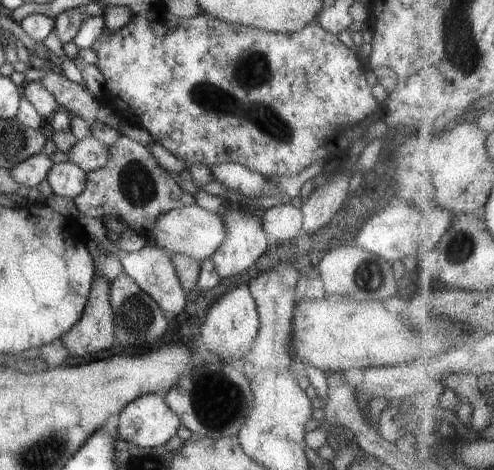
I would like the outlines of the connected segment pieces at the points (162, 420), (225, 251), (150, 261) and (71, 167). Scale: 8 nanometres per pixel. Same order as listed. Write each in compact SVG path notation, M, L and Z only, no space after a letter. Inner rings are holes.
M156 393L144 394L129 402L117 420L117 437L140 447L163 445L180 424L177 414Z
M229 210L222 217L227 236L210 256L220 279L243 272L267 248L267 234L257 216Z
M145 245L137 252L126 253L118 250L115 253L115 257L117 262L121 264L122 272L127 274L129 278L132 278L133 282L157 303L157 306L163 313L169 314L171 318L175 318L177 314L183 312L186 294L181 288L181 283L175 274L170 257L164 250L155 246Z
M63 161L52 164L45 180L48 182L51 190L57 196L73 198L83 192L86 183L86 173L75 166L73 162Z

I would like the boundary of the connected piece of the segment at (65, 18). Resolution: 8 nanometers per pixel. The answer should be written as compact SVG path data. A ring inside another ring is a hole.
M89 2L87 4L79 4L75 8L63 10L54 18L55 36L62 44L71 42L71 38L77 34L81 22L87 18L88 13L93 16L102 16L102 7L98 4Z

